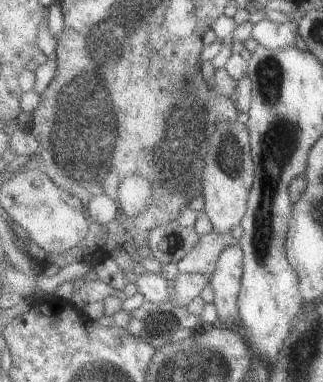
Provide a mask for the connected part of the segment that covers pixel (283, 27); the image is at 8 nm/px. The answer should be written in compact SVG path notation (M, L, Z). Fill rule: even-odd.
M292 17L285 23L277 23L265 18L255 23L252 31L252 37L260 45L274 50L293 47L296 45L297 35L301 35L299 23ZM290 20L292 21L290 22Z

